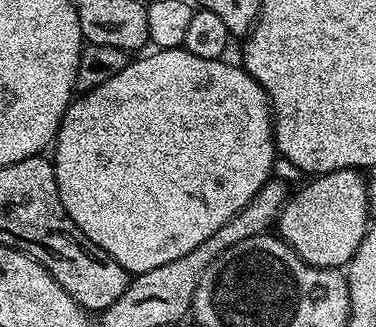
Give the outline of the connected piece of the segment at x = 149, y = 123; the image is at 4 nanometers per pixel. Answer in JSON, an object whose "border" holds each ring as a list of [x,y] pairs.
{"border":[[[183,47],[155,49],[152,52],[152,55],[143,53],[132,58],[125,69],[117,73],[117,77],[109,77],[109,81],[97,85],[92,91],[82,92],[63,114],[53,144],[55,180],[61,193],[61,205],[65,205],[65,213],[69,213],[73,225],[77,225],[77,229],[81,229],[81,233],[85,233],[93,245],[101,245],[101,249],[105,249],[105,253],[109,253],[109,257],[113,257],[113,261],[117,261],[117,265],[124,267],[132,276],[157,269],[157,265],[177,261],[177,257],[185,257],[185,253],[201,245],[201,241],[213,237],[213,233],[217,233],[217,229],[221,229],[229,217],[241,213],[241,209],[245,209],[245,205],[257,197],[268,179],[272,178],[277,162],[271,102],[267,100],[261,85],[257,85],[257,81],[243,66],[235,64],[234,67],[227,63],[226,58],[209,61],[205,57],[193,57],[193,53]]]}

